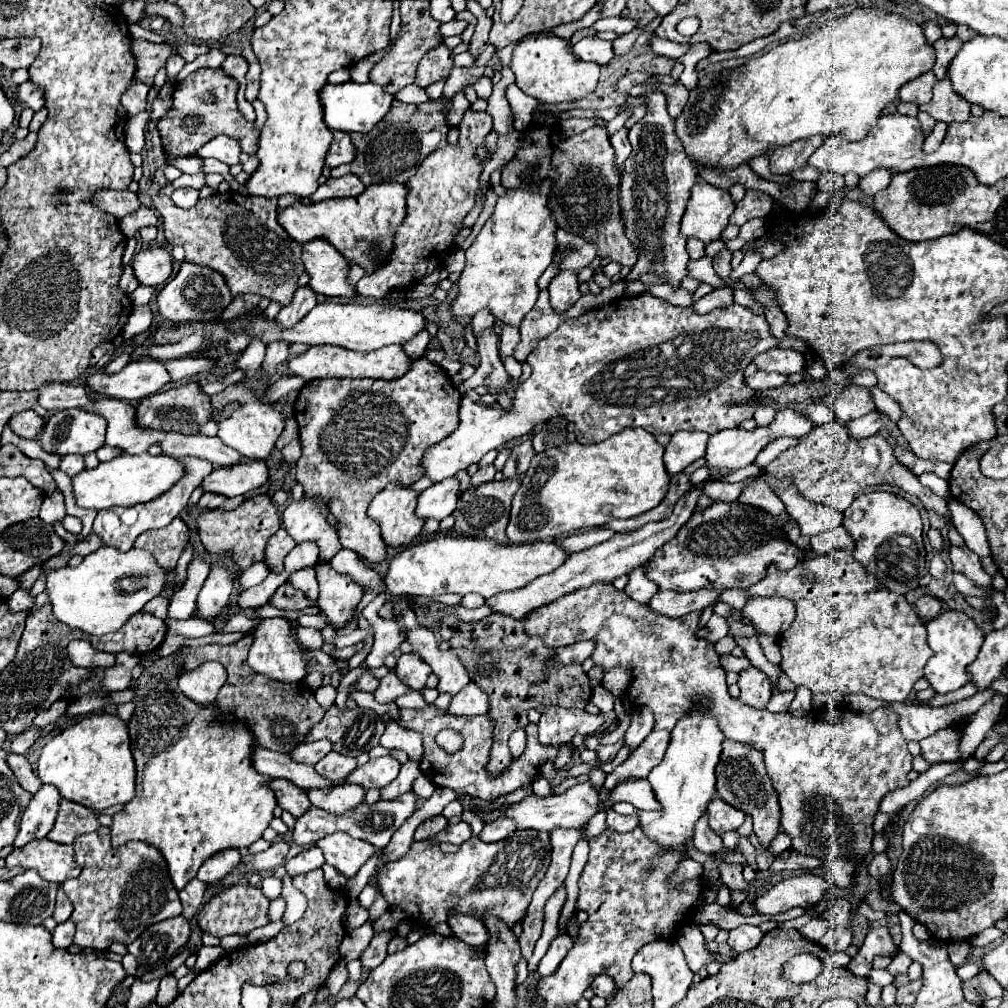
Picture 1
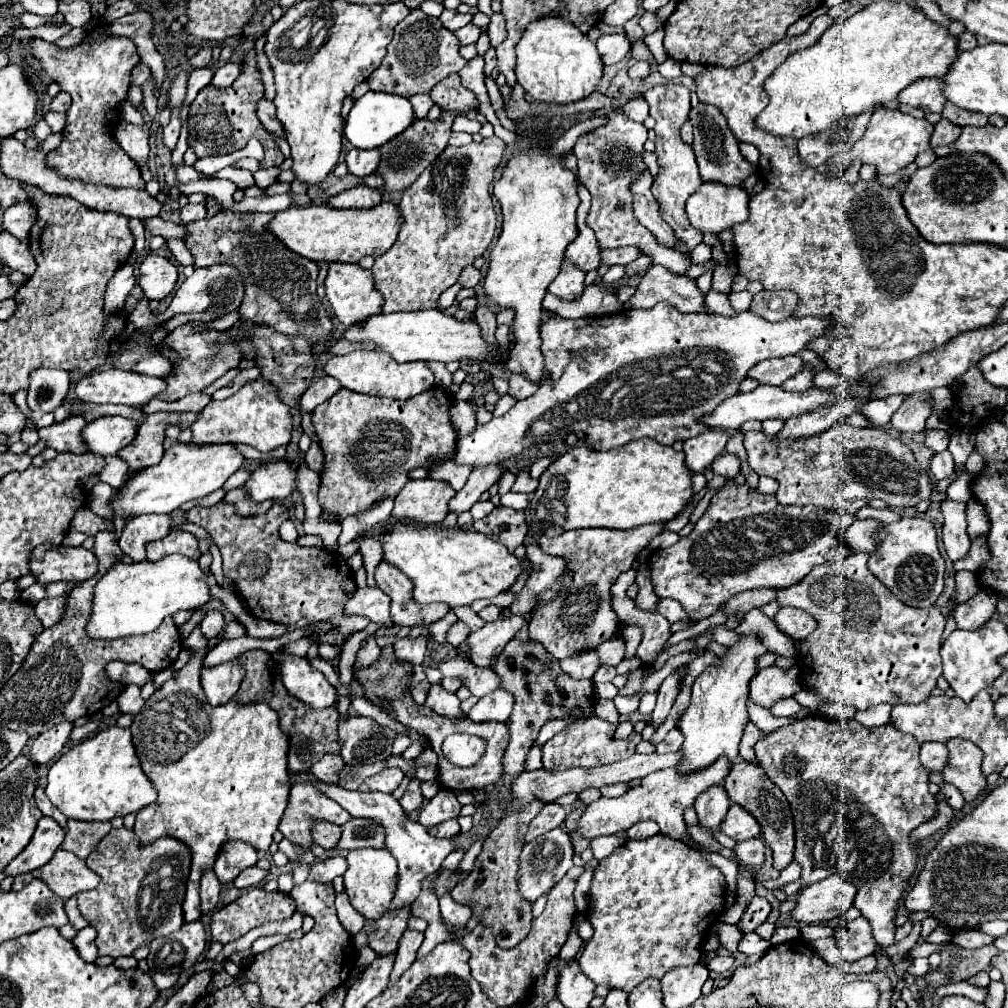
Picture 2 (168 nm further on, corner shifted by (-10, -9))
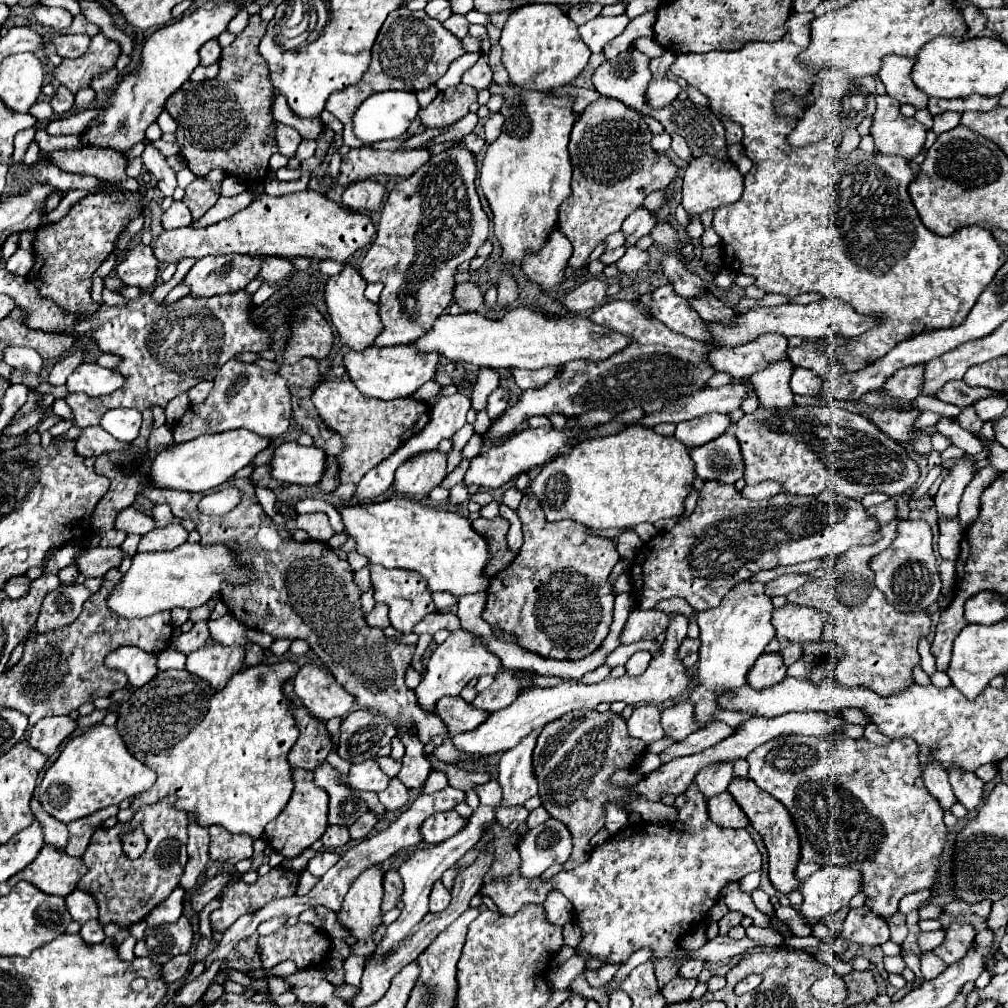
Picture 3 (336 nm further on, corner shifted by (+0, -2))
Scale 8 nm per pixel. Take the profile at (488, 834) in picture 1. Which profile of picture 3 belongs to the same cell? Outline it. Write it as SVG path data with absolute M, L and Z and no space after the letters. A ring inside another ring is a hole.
M537 807L537 809L531 811L531 815L529 815L529 819L527 819L527 827L529 827L529 829L535 829L537 825L545 823L547 819L549 819L549 813L547 813L543 807Z

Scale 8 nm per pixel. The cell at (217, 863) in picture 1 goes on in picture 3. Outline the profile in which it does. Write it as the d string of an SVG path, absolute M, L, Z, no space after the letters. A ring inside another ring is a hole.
M209 827L211 843L209 855L217 863L235 865L241 859L249 859L253 855L253 839L249 835L231 835L223 827Z

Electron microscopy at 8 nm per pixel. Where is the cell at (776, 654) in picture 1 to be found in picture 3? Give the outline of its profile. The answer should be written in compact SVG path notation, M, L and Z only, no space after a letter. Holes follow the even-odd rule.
M789 643L789 645L785 645L785 647L781 649L781 655L783 655L785 665L791 665L791 663L795 663L795 661L803 655L803 649L801 649L801 645L797 645L797 643Z

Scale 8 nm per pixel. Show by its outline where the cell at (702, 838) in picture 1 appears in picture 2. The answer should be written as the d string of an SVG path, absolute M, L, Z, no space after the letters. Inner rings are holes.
M711 786L695 800L695 812L699 818L699 826L703 832L715 834L719 824L723 822L727 810L731 806L731 800L723 786Z

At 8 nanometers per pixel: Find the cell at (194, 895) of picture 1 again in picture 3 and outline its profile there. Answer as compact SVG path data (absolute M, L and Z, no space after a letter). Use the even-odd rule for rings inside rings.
M189 819L189 843L187 843L187 867L185 873L179 881L179 887L183 887L185 891L195 889L199 875L205 871L207 863L209 863L209 831L207 827L199 827L199 823L195 823L195 819Z

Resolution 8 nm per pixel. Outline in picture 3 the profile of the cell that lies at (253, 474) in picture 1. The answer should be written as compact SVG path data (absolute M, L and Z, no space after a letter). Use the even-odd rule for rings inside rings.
M283 443L275 449L275 457L271 461L271 475L283 483L297 483L297 485L317 485L325 475L325 457L327 453L315 445L303 447L299 443Z

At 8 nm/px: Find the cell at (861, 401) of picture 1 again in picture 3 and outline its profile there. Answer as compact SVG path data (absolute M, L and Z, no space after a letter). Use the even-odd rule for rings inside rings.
M913 365L897 371L887 383L885 393L891 397L901 397L913 401L923 393L923 365Z

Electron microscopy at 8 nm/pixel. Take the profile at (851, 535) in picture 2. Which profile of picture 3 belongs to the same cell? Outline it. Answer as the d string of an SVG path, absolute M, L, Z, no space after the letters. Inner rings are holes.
M891 497L891 499L887 499L887 501L881 503L881 505L869 507L867 513L873 515L873 517L877 517L879 525L887 525L889 521L893 521L893 519L897 517L897 499Z

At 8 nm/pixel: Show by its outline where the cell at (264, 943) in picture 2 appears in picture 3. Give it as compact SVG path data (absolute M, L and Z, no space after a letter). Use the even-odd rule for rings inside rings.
M287 915L267 919L267 921L263 921L263 923L259 925L257 933L259 933L259 935L269 935L269 933L275 933L275 931L277 931L281 925L285 925L285 921L287 921Z

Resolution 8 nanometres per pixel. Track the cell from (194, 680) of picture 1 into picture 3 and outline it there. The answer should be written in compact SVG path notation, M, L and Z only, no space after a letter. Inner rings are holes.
M215 643L211 647L201 647L187 655L187 671L209 681L213 689L223 689L231 675L241 671L245 659L245 647L233 645L225 647Z

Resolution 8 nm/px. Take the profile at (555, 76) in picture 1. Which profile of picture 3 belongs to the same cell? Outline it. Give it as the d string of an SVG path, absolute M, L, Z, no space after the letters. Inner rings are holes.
M543 3L523 5L515 9L505 21L499 45L503 49L501 61L503 65L507 61L505 69L509 71L511 83L541 91L551 91L573 81L591 57L591 51L579 37L577 25L567 17L567 13L563 13L557 5Z

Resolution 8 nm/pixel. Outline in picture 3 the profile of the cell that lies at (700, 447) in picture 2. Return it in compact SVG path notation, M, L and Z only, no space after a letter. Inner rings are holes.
M703 415L691 421L683 421L677 425L675 437L685 443L689 449L699 447L703 443L713 441L715 437L723 435L729 427L729 415Z

